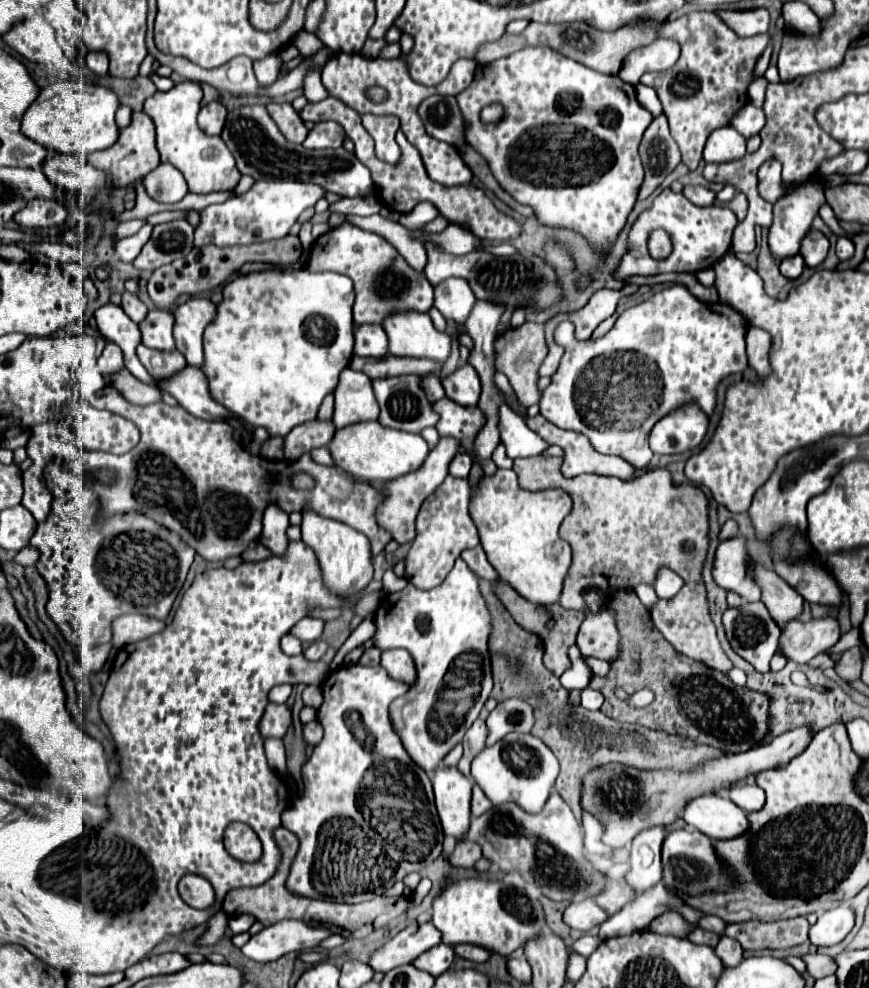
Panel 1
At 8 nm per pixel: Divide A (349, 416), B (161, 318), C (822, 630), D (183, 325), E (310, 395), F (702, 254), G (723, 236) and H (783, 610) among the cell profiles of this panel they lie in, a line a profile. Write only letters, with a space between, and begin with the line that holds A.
A
B
C
D
E
F G
H

